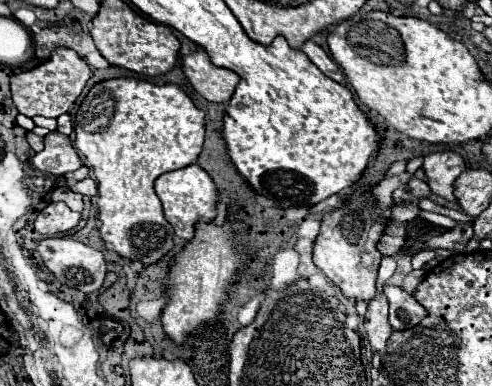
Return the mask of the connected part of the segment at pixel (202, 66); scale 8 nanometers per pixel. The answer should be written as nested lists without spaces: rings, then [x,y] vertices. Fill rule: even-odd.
[[[204,50],[182,58],[182,72],[188,78],[190,86],[208,102],[228,102],[236,84],[240,82],[238,74],[214,66]]]

